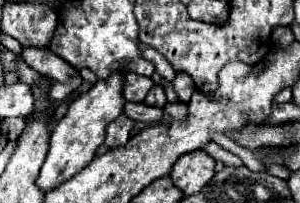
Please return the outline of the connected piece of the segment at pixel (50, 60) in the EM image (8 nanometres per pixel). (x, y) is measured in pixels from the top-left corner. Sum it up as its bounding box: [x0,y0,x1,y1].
[21,47,79,83]

